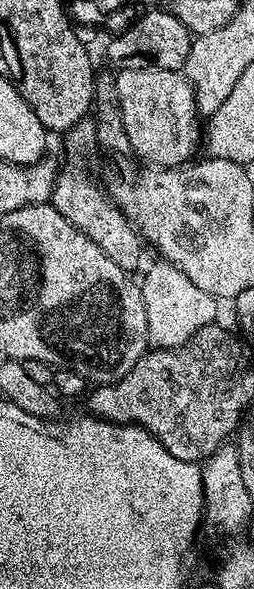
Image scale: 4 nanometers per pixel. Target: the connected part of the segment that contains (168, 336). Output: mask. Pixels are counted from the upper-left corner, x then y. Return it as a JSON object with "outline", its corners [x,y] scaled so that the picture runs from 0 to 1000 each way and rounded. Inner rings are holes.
{"outline":[[[626,441],[614,447],[555,472],[571,537],[587,543],[579,572],[598,589],[681,594],[724,587],[791,557],[850,545],[854,509],[823,496],[791,496],[791,489],[776,489],[776,482],[760,482],[760,475],[744,475],[744,469],[728,469],[728,462],[701,458],[673,445]]]}

